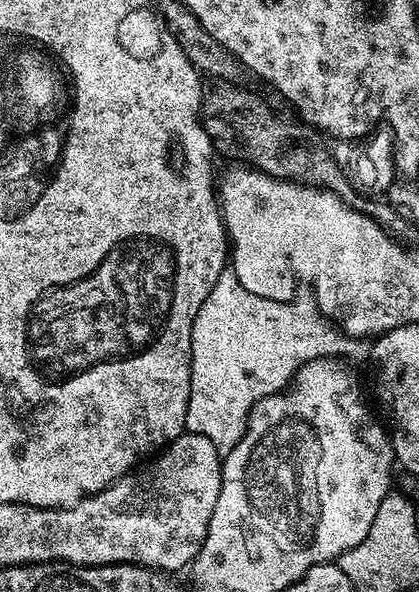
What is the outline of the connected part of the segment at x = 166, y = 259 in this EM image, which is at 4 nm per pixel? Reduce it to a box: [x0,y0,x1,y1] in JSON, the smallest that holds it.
[27,237,175,373]

